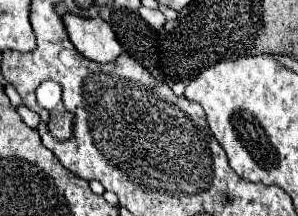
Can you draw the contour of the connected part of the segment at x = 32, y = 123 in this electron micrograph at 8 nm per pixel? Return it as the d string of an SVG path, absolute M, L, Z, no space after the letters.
M26 105L18 107L18 113L22 115L22 119L26 121L26 125L28 125L28 127L32 127L32 129L36 129L36 127L38 127L38 123L40 123L40 115L38 115L38 113L30 111Z

